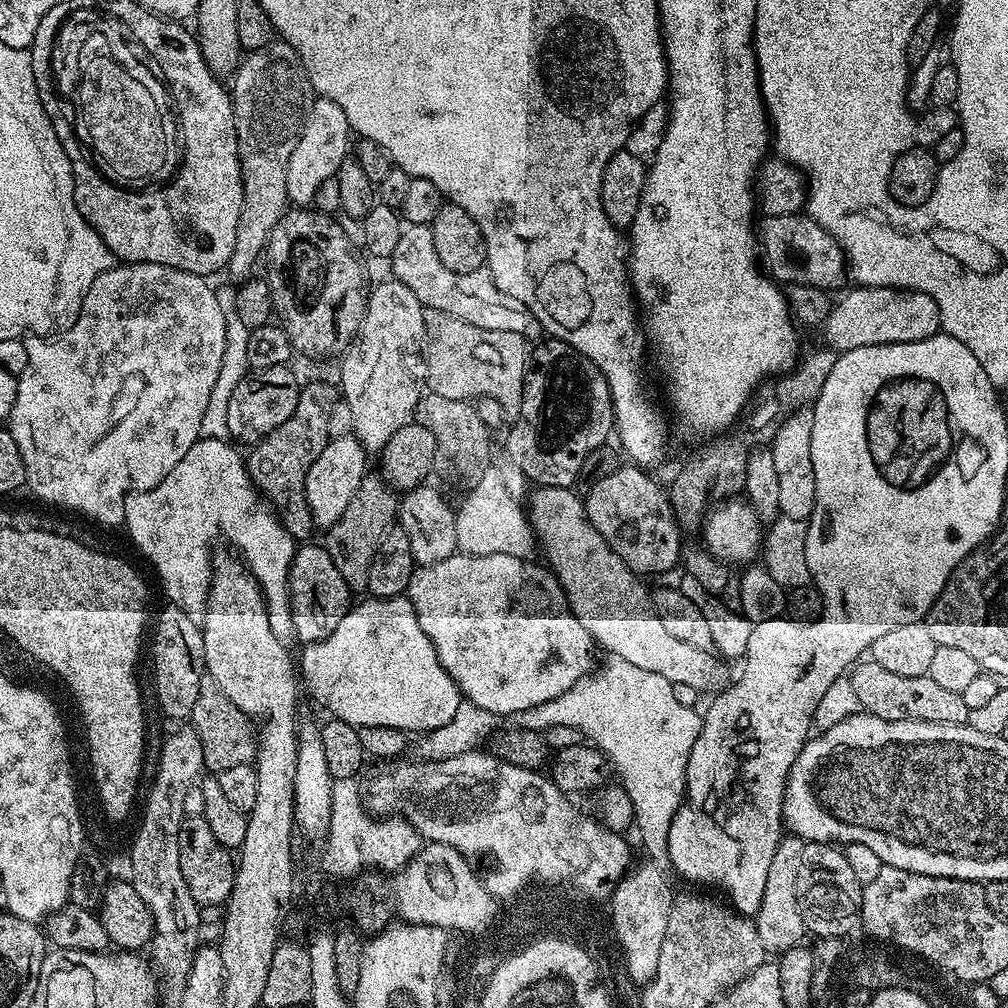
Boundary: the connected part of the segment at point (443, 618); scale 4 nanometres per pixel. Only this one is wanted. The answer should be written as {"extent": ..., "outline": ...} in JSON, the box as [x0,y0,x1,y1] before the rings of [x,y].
{"extent":[406,554,594,718],"outline":[[[453,554],[450,558],[436,560],[433,564],[419,565],[408,580],[406,599],[412,604],[414,614],[418,618],[418,626],[422,626],[426,638],[430,638],[430,642],[438,654],[438,662],[442,662],[446,674],[450,674],[450,678],[458,686],[463,699],[474,702],[474,706],[478,706],[482,710],[492,712],[497,718],[512,715],[515,717],[517,714],[529,712],[534,706],[542,706],[542,702],[550,702],[550,698],[558,698],[558,694],[566,694],[566,690],[570,690],[570,686],[574,686],[574,682],[589,675],[594,668],[594,663],[592,664],[594,641],[591,634],[569,609],[565,594],[560,589],[560,583],[551,571],[547,567],[539,568],[538,565],[532,563],[531,559],[511,557],[510,554],[486,554],[485,556]]]}

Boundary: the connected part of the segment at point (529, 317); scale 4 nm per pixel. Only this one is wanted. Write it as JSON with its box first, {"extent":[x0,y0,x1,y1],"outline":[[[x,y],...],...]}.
{"extent":[390,223,541,338],"outline":[[[405,223],[401,227],[398,246],[394,246],[394,254],[390,257],[391,264],[391,275],[402,282],[402,286],[414,290],[414,298],[425,308],[442,310],[454,318],[462,318],[462,322],[470,322],[470,326],[482,326],[486,330],[517,332],[529,338],[541,335],[538,318],[534,318],[532,311],[518,302],[518,298],[502,294],[487,267],[466,274],[446,270],[442,258],[438,258],[438,250],[434,250],[432,230],[427,224]]]}

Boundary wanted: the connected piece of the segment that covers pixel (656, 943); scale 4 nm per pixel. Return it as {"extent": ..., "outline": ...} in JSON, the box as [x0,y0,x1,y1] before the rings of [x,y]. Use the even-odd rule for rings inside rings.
{"extent":[610,862,674,986],"outline":[[[651,862],[643,863],[637,863],[625,872],[610,892],[610,923],[615,943],[622,957],[623,969],[637,986],[650,983],[658,970],[658,954],[662,952],[662,938],[666,938],[666,925],[670,922],[670,910],[674,899],[674,891],[672,892],[667,878],[664,877],[665,869]]]}

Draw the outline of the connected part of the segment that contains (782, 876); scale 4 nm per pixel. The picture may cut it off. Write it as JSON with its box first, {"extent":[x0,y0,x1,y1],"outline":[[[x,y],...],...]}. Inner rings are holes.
{"extent":[754,835,806,954],"outline":[[[785,835],[774,850],[774,862],[770,862],[770,874],[766,874],[766,890],[762,890],[762,904],[754,917],[756,933],[762,938],[762,946],[769,953],[779,954],[797,947],[806,936],[804,919],[798,906],[798,862],[802,858],[805,841],[798,836]]]}

